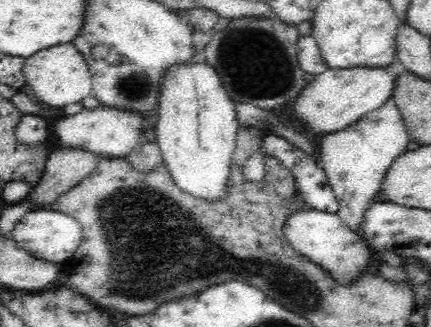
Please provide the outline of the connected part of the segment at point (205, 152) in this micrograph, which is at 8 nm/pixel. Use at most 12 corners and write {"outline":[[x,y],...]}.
{"outline":[[201,59],[165,69],[156,142],[185,194],[228,195],[235,102]]}

